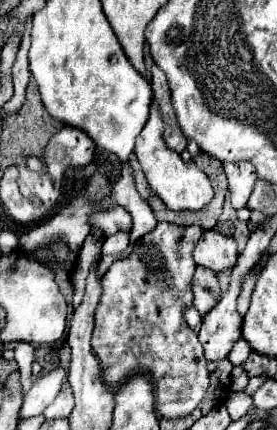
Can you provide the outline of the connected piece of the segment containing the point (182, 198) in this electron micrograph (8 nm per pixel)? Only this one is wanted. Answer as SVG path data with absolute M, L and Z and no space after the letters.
M152 99L152 109L150 109L150 117L148 123L144 125L144 129L140 131L138 139L136 139L136 157L140 161L140 167L148 179L150 189L164 201L164 205L172 211L196 211L202 209L206 203L210 203L214 189L210 185L210 179L204 171L200 171L196 167L196 163L184 163L182 157L172 151L170 147L166 147L166 141L162 139L162 113L158 111L158 105Z

